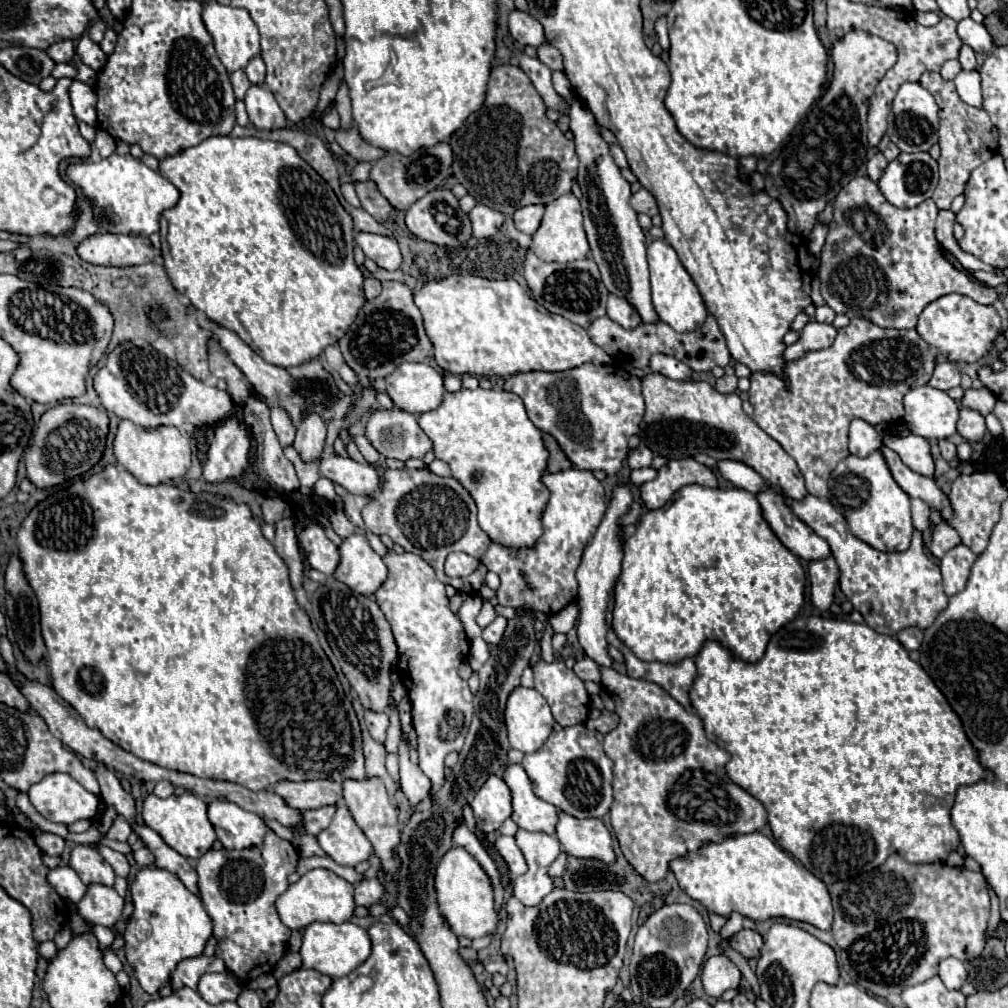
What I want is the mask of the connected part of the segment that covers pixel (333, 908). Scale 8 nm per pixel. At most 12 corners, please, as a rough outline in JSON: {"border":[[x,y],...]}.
{"border":[[324,868],[276,900],[290,930],[348,922],[354,886]]}

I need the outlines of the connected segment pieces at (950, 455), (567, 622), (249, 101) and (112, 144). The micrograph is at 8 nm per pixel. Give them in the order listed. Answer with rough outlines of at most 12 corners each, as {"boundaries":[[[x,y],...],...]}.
{"boundaries":[[[938,440],[942,458],[956,460],[956,446],[950,440]],[[578,604],[550,616],[554,632],[568,632],[578,618]],[[246,90],[248,116],[256,128],[286,126],[282,108],[266,90]],[[96,128],[94,148],[102,158],[116,150],[116,140],[102,128]]]}

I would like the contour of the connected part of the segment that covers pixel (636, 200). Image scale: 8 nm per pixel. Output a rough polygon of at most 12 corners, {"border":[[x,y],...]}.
{"border":[[648,190],[630,196],[630,206],[648,216],[658,214],[658,204]]}

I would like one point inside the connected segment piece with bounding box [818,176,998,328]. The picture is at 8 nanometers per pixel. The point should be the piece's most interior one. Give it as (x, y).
(879, 262)

